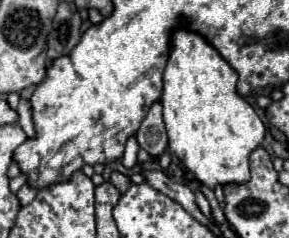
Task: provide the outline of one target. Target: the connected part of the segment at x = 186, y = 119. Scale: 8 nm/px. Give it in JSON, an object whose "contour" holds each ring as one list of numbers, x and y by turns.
{"contour":[[185,24,171,32,171,52,163,72,163,120,169,136,169,152,177,154,183,166,197,176,209,188,217,184,241,184,249,180,249,154,263,142,265,126,255,114,253,106,237,94,237,74,221,58,221,54,199,34,189,30]]}

